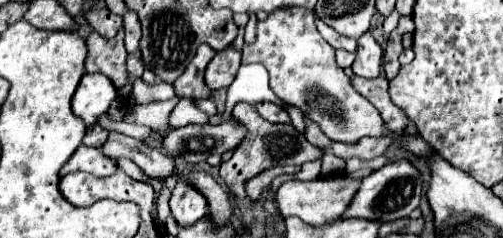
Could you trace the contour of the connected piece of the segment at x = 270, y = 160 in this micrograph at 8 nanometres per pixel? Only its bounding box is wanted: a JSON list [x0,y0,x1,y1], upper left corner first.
[220,103,322,199]

